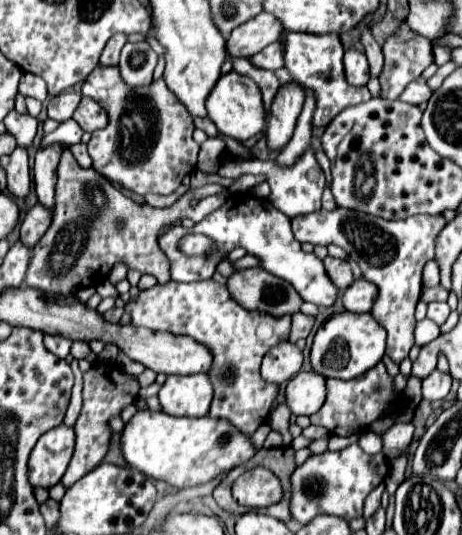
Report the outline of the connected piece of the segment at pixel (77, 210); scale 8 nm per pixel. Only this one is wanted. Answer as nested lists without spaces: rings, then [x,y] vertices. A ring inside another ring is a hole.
[[[69,149],[63,151],[61,155],[61,161],[59,161],[59,167],[57,167],[57,175],[59,175],[59,181],[57,181],[57,187],[55,187],[55,219],[47,231],[47,235],[43,235],[43,239],[33,247],[33,259],[31,259],[31,265],[27,269],[27,277],[25,277],[25,283],[29,287],[39,287],[41,291],[45,291],[47,295],[69,295],[73,287],[89,287],[89,285],[99,285],[101,281],[105,281],[109,269],[117,263],[117,261],[123,261],[129,265],[129,269],[137,269],[141,273],[151,273],[153,277],[157,277],[159,283],[169,283],[171,281],[171,275],[169,275],[169,259],[165,257],[165,253],[159,249],[159,231],[163,227],[171,227],[171,225],[177,225],[181,219],[189,217],[193,219],[195,223],[201,221],[203,217],[207,217],[211,211],[219,209],[225,199],[229,197],[229,191],[221,191],[217,195],[209,195],[209,197],[203,197],[195,207],[189,205],[189,197],[181,197],[177,203],[173,203],[171,207],[167,209],[155,209],[155,207],[149,207],[149,205],[139,205],[135,201],[131,201],[129,197],[125,197],[119,189],[115,189],[103,175],[99,175],[95,169],[83,169],[75,163],[73,155]],[[119,219],[125,221],[123,227],[119,227]],[[89,247],[119,247],[121,251],[85,251]]]

